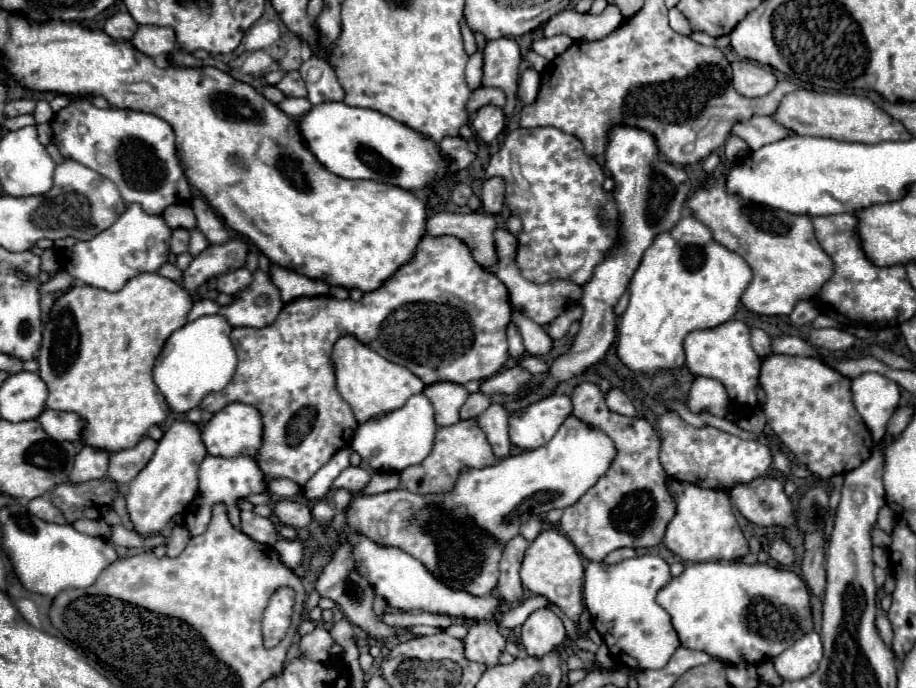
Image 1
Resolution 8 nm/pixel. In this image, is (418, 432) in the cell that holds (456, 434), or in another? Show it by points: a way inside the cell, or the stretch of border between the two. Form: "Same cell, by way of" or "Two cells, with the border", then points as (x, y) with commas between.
Two cells, with the border (398, 473), (404, 470), (404, 468), (408, 468), (408, 466), (420, 464), (430, 454), (437, 427)

